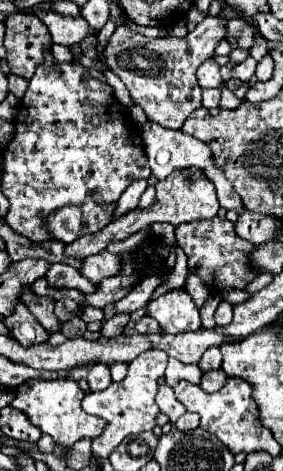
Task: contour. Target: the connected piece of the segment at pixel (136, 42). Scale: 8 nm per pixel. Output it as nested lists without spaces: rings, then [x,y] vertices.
[[[206,16],[186,38],[146,38],[126,26],[118,26],[104,46],[106,66],[126,84],[134,104],[138,104],[150,122],[180,130],[186,118],[202,106],[202,88],[198,88],[198,66],[214,56],[216,46],[226,38],[226,24],[216,16]]]

